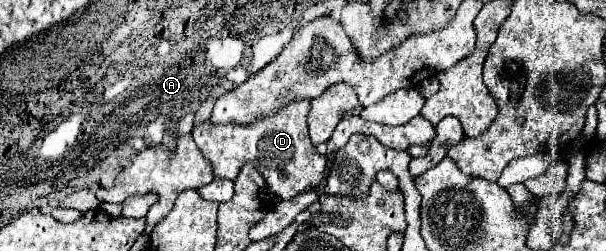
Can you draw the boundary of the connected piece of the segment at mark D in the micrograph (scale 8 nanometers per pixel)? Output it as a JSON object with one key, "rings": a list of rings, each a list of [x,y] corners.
{"rings":[[[308,101],[284,105],[284,109],[280,109],[272,117],[266,117],[246,127],[210,125],[206,121],[194,127],[192,135],[204,159],[212,163],[214,177],[234,181],[240,169],[246,163],[252,163],[260,171],[260,175],[266,179],[266,185],[272,193],[276,193],[280,199],[292,199],[304,189],[316,187],[326,167],[326,157],[316,153],[316,147],[312,145],[308,137],[308,125],[306,125],[308,109],[310,109]]]}

